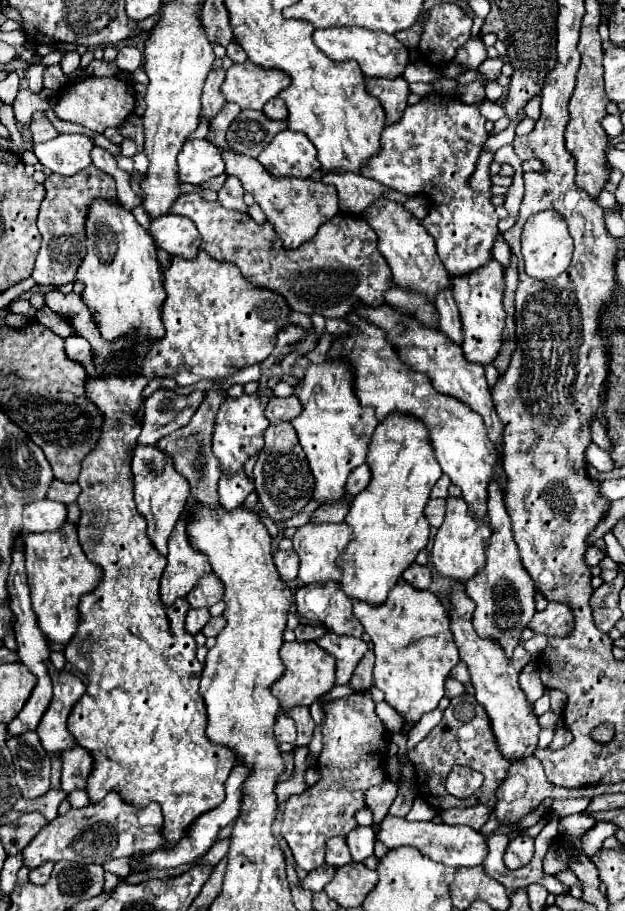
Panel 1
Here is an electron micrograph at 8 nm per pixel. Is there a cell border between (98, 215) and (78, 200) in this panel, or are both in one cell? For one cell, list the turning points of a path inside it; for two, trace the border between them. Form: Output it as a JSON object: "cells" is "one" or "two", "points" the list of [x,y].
{"cells":"two","points":[[75,281],[75,276],[80,261],[84,258],[84,253],[86,253],[85,222],[89,206],[95,198],[116,199]]}

